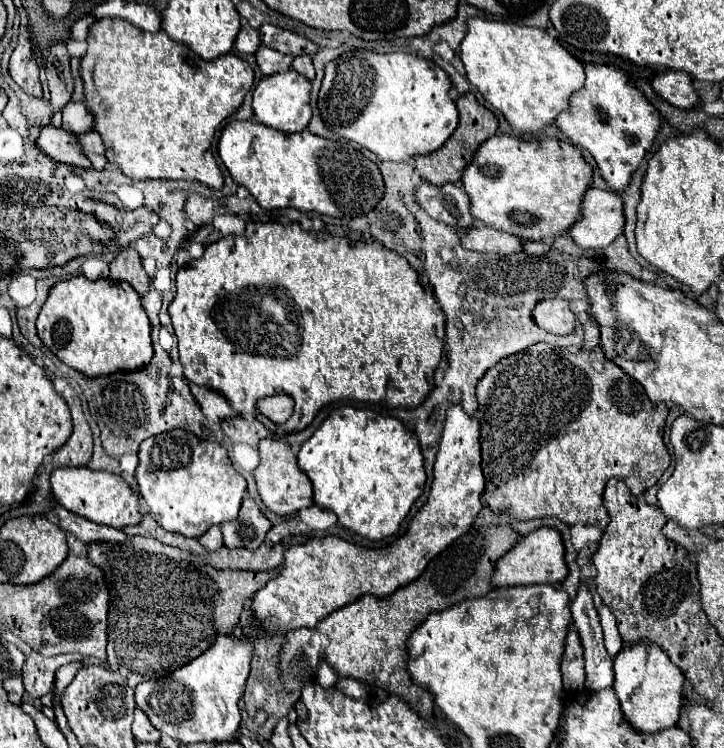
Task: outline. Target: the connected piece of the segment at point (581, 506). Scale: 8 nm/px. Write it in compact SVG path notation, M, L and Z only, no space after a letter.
M538 342L492 366L478 382L476 402L486 480L484 500L496 514L508 512L518 520L556 516L568 526L584 522L604 530L610 518L602 494L610 478L620 478L632 494L642 494L670 466L670 454L662 440L668 406L650 402L644 388L608 360L600 346L594 350L582 348L574 354L568 348L552 348L546 342Z

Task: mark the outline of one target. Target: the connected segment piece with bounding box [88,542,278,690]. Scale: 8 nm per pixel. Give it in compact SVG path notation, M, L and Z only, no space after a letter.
M94 542L94 544L88 544L88 554L90 554L90 560L100 566L106 574L106 580L108 580L108 588L110 588L110 614L108 614L108 666L112 672L118 672L126 678L128 686L132 686L132 690L144 682L144 680L158 680L158 678L164 678L168 676L172 670L188 664L190 660L194 660L196 656L200 656L204 650L208 650L212 644L214 644L214 638L222 632L222 634L232 634L234 630L234 624L240 620L240 612L242 612L242 604L246 598L250 598L256 590L260 590L268 578L272 574L276 574L278 570L274 572L260 572L260 574L252 574L252 572L234 572L234 570L214 570L212 566L208 564L202 564L202 560L170 560L170 558L164 558L164 556L154 556L154 554L148 554L148 552L142 552L142 550L134 550L130 544L110 544L110 542Z

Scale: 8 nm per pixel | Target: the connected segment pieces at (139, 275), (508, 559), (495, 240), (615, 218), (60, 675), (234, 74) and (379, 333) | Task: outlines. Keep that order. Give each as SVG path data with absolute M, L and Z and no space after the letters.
M132 248L120 252L112 260L112 264L110 264L110 278L128 282L140 296L144 296L148 292L148 288L150 288L150 278L148 278L148 274L142 268L138 252L132 250Z
M544 526L540 530L534 530L528 536L520 538L516 542L516 546L498 560L496 572L492 576L492 586L500 588L500 586L518 586L518 584L556 584L556 582L562 582L568 574L564 554L566 554L564 542L562 542L562 536L556 528Z
M474 224L466 230L460 230L462 236L462 246L466 250L476 250L476 252L492 252L500 256L510 256L524 252L522 250L522 238L516 238L512 234L506 234L502 230L484 226L484 224Z
M590 188L582 208L582 220L568 230L580 248L604 248L624 232L624 206L620 194Z
M72 662L72 664L62 666L62 668L56 672L56 680L54 680L54 698L52 698L54 706L60 704L60 698L62 698L64 690L66 690L66 686L68 686L70 680L74 678L74 674L80 670L80 666L82 666L82 664L74 664L74 662Z
M102 18L98 20L88 34L88 52L82 58L82 80L84 80L84 88L86 88L86 106L96 114L94 118L94 130L100 132L100 136L104 138L106 144L106 156L112 164L116 164L128 178L134 180L148 180L148 178L164 178L164 180L198 180L200 184L218 190L224 186L224 178L220 172L220 166L212 154L212 138L216 134L216 130L220 128L220 124L232 116L240 104L244 102L244 96L248 94L248 90L254 84L254 70L250 68L250 64L234 54L224 54L216 60L202 60L198 54L194 54L186 44L182 42L174 42L164 30L152 34L152 32L144 32L136 26L132 26L130 22L124 22L122 18Z
M250 222L242 236L224 236L218 242L210 244L204 250L202 258L184 264L176 274L176 296L168 312L172 314L172 324L178 336L184 376L196 386L210 388L222 394L230 402L236 414L250 416L250 418L256 418L256 400L272 394L290 394L290 398L296 400L296 408L292 418L286 424L282 424L284 434L304 430L314 420L314 414L322 406L338 400L350 398L350 400L362 400L372 404L386 402L386 404L404 406L404 408L420 406L422 400L434 388L434 370L444 350L444 328L446 328L444 312L440 310L434 294L430 290L428 292L424 290L424 286L418 280L418 272L406 262L406 258L384 248L380 242L372 242L372 244L352 242L348 238L332 236L328 232L304 232L296 222L294 226L288 226L288 228L278 222L268 222L268 224Z

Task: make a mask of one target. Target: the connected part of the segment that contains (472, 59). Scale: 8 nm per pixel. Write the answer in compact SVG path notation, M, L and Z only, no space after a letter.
M468 18L466 20L466 36L460 44L460 60L466 70L466 78L472 86L478 88L478 92L484 96L484 100L498 112L504 114L508 124L520 132L520 134L532 134L544 128L546 124L554 122L558 112L568 108L568 98L572 92L580 90L584 86L584 68L582 64L546 30L542 28L530 28L520 26L516 22L492 18Z

